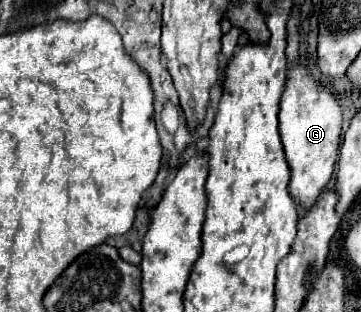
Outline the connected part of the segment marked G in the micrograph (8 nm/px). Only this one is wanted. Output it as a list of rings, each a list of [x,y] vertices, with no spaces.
[[[298,62],[294,68],[288,70],[286,90],[280,102],[280,116],[284,116],[280,122],[280,136],[292,170],[290,196],[302,210],[308,210],[332,178],[340,146],[342,108],[336,94],[322,82],[314,80],[308,74],[306,66]]]

